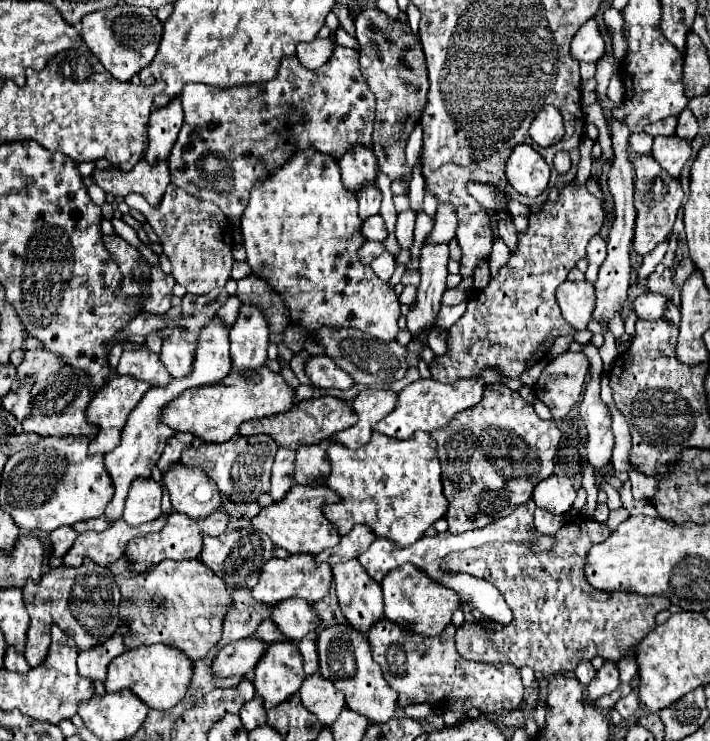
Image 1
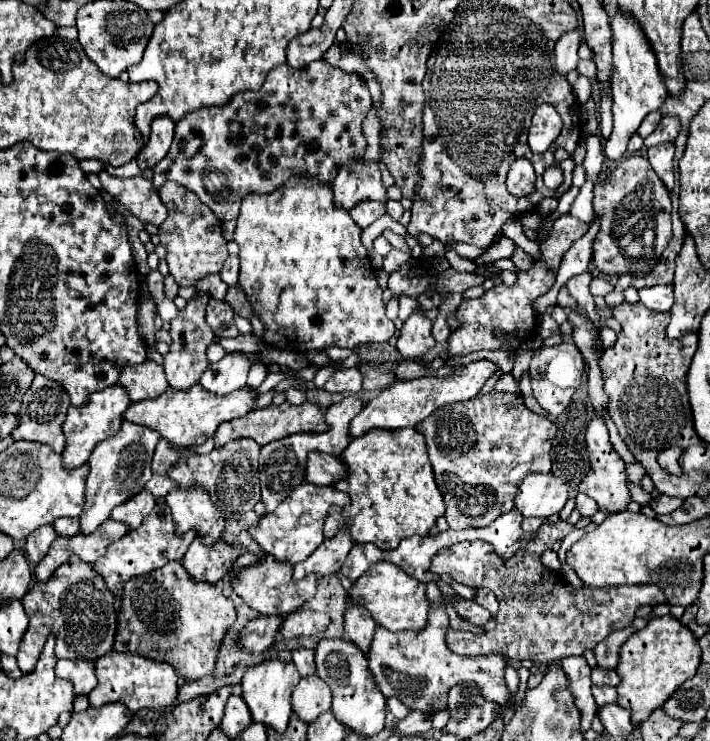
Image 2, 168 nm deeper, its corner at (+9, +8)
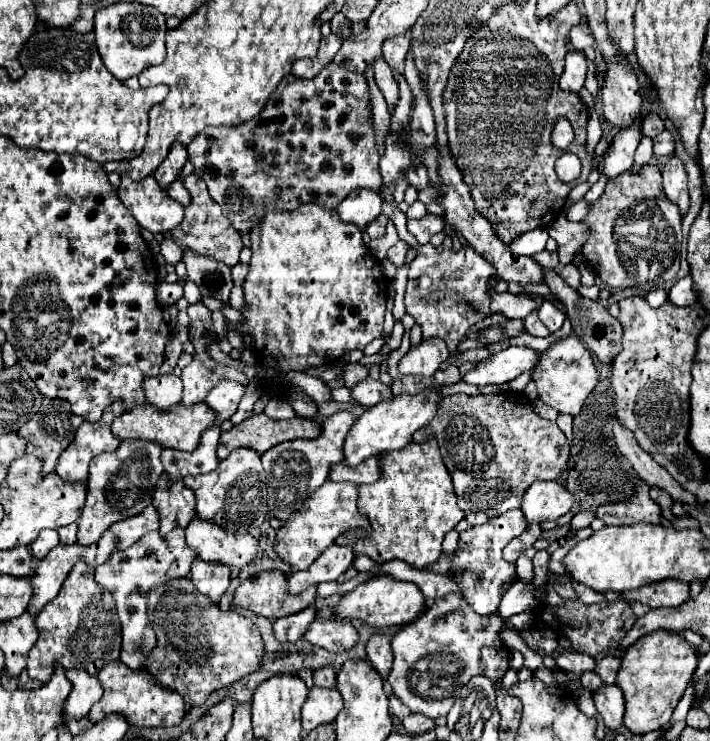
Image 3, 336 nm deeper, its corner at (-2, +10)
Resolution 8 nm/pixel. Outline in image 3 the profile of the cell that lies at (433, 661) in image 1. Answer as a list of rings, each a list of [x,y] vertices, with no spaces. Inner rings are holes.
[[[448,593],[446,597],[440,597],[432,603],[432,607],[426,609],[424,617],[404,625],[398,633],[392,637],[392,653],[394,653],[394,663],[390,669],[390,675],[386,683],[390,685],[392,693],[404,701],[404,705],[410,707],[412,713],[422,713],[430,719],[436,719],[440,715],[448,715],[452,709],[456,697],[460,695],[460,689],[474,677],[474,675],[484,675],[492,677],[492,681],[500,681],[504,673],[508,671],[508,661],[510,653],[502,639],[498,637],[502,627],[502,621],[498,615],[484,617],[476,613],[462,597],[462,593]]]

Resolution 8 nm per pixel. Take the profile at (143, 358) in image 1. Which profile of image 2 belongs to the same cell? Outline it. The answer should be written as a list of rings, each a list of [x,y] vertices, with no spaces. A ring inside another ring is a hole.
[[[145,361],[141,365],[125,367],[121,371],[119,385],[125,387],[131,401],[143,401],[159,397],[167,389],[167,379],[161,365]]]

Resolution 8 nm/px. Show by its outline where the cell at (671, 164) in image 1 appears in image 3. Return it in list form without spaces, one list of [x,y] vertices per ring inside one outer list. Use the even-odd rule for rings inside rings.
[[[670,155],[664,163],[662,169],[662,179],[664,179],[664,191],[670,197],[672,203],[680,207],[680,213],[686,215],[688,211],[688,177],[686,169],[680,157]]]

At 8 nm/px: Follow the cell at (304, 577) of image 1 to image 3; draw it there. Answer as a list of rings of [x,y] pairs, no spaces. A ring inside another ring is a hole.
[[[262,571],[246,581],[242,581],[234,591],[234,603],[246,607],[258,615],[278,619],[300,609],[314,605],[316,587],[308,587],[306,591],[294,595],[288,591],[288,577],[278,571]]]

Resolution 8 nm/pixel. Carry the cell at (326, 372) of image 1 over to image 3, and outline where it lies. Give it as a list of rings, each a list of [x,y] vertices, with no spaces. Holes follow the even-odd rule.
[[[366,377],[364,381],[360,381],[354,387],[350,387],[350,393],[364,407],[374,407],[376,403],[380,403],[384,399],[392,399],[390,387],[384,385],[382,381],[372,379],[372,377]]]

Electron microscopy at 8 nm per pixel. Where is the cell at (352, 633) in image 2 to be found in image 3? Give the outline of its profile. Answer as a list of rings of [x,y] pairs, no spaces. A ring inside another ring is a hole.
[[[374,633],[368,639],[366,645],[366,655],[374,669],[380,673],[380,677],[388,677],[388,669],[392,667],[392,649],[390,649],[390,639],[382,633]]]

